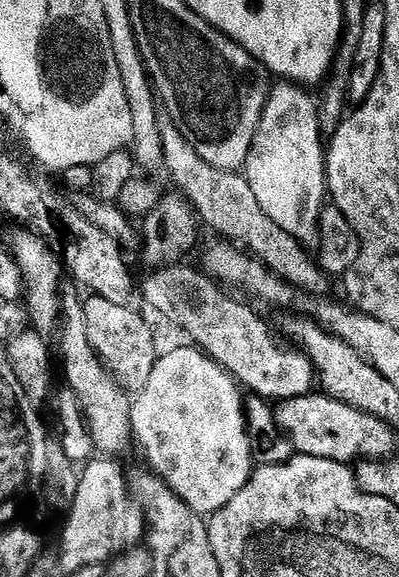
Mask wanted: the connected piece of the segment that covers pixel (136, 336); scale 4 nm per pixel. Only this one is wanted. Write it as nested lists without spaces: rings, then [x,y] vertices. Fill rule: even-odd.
[[[106,297],[88,298],[80,312],[86,328],[87,343],[105,366],[106,372],[131,390],[142,389],[144,383],[148,383],[148,375],[152,375],[152,367],[160,356],[160,349],[154,346],[154,333],[149,323],[136,310],[117,305]]]

